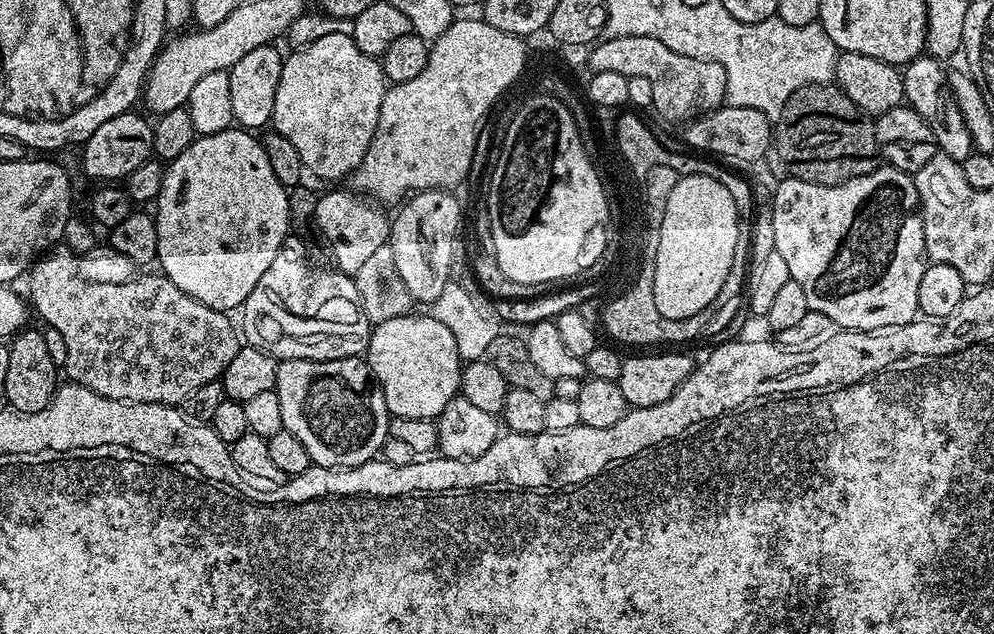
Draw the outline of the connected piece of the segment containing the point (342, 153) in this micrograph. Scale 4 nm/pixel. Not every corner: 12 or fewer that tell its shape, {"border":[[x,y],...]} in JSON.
{"border":[[346,34],[284,56],[270,124],[320,180],[349,177],[384,69]]}

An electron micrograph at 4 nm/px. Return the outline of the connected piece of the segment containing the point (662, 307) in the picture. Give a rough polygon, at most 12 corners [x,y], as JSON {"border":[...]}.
{"border":[[712,177],[666,204],[658,314],[706,310],[730,274],[739,214]]}

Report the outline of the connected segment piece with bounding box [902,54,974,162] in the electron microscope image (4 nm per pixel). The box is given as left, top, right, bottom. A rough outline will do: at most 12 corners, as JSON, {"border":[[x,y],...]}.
{"border":[[931,54],[903,65],[907,107],[934,130],[937,149],[961,162],[970,131]]}

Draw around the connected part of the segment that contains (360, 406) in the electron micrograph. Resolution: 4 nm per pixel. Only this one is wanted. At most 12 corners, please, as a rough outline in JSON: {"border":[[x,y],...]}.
{"border":[[367,359],[282,360],[284,431],[318,468],[377,459],[386,398]]}

